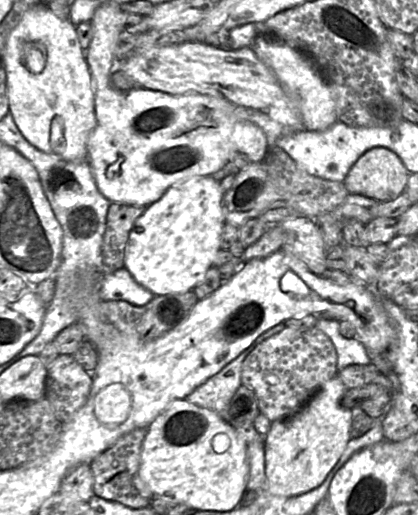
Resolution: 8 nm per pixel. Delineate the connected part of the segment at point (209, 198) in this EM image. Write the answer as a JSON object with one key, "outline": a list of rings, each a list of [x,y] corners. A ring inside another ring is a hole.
{"outline":[[[212,176],[193,177],[171,186],[163,196],[145,208],[135,220],[125,250],[124,267],[141,286],[155,296],[193,291],[206,272],[214,267],[220,249],[220,237],[225,222],[223,211],[224,191]]]}

